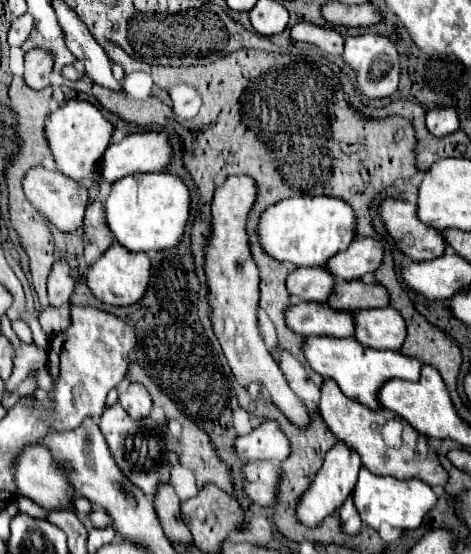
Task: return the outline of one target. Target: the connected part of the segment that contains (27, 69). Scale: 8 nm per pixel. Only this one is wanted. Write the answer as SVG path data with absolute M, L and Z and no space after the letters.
M40 47L30 49L24 55L24 83L32 89L44 89L50 85L52 57Z

